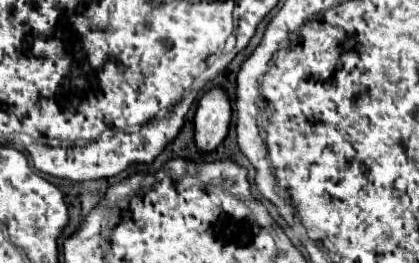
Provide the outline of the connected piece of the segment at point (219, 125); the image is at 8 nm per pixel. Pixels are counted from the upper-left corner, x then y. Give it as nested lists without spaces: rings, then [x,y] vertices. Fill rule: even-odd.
[[[222,88],[206,92],[194,116],[194,144],[198,152],[212,152],[228,134],[232,108]]]

